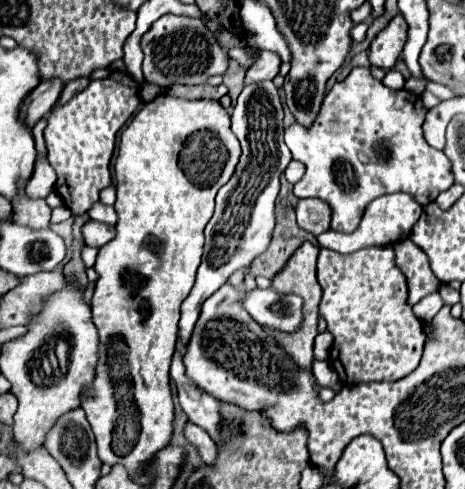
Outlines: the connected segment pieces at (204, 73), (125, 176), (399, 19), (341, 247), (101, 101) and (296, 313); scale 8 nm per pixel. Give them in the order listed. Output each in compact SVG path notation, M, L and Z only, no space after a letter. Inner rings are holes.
M165 14L141 36L141 50L145 54L143 74L147 82L161 88L171 84L205 84L213 74L223 74L227 70L229 56L219 46L215 34L199 18Z
M159 94L155 100L143 104L143 108L133 116L133 120L127 124L127 128L121 132L121 140L119 140L119 154L117 154L117 160L115 160L115 182L117 182L117 202L115 202L115 210L117 210L117 216L119 216L119 222L117 222L117 234L111 242L107 242L103 248L99 248L99 254L97 254L97 262L95 262L95 272L99 274L97 282L95 282L95 292L93 292L93 298L91 298L91 310L93 310L93 322L99 330L99 338L101 342L109 348L109 354L107 356L99 356L99 362L97 362L97 368L95 368L95 378L89 386L91 394L83 394L81 396L81 408L85 410L87 414L87 420L93 428L93 434L95 434L95 440L97 440L97 450L99 450L99 458L101 462L113 466L113 464L123 464L127 466L127 470L135 470L137 466L143 466L147 464L153 454L161 448L165 448L171 440L171 432L173 432L173 400L171 400L171 388L169 388L169 364L171 364L171 356L173 356L173 350L175 350L175 342L177 342L177 324L179 324L179 306L181 302L189 296L191 288L193 288L193 282L195 282L195 272L201 264L201 256L203 256L203 230L209 222L209 218L213 216L213 208L215 208L215 194L217 190L233 176L235 172L235 166L239 162L239 156L241 156L241 146L239 146L239 140L237 136L233 136L231 132L231 126L229 126L229 114L227 110L217 102L217 100L185 100L185 98L175 98L175 96L169 96L169 94ZM191 140L191 146L195 146L197 142L197 150L191 152L191 178L185 174L185 158L183 158L183 150L187 148Z
M397 14L371 42L371 48L369 48L371 66L391 70L395 66L403 46L407 44L407 32L409 32L409 26L407 26L403 14Z
M391 194L391 196L381 196L379 200L373 200L367 206L367 212L359 224L359 228L353 234L345 234L345 232L335 232L335 230L327 230L323 234L317 236L317 242L321 248L331 248L335 252L341 254L349 254L355 252L363 246L391 246L399 240L409 238L415 222L419 220L423 208L417 204L415 198L407 196L407 194Z
M111 72L105 80L91 80L89 86L75 94L65 106L57 106L49 114L45 128L47 158L57 172L55 192L63 198L73 214L83 214L99 200L99 192L111 184L109 164L115 150L115 136L121 126L135 114L139 106L139 86L125 72Z
M255 288L245 292L241 304L261 326L281 332L295 332L301 324L303 300L299 300L299 296L279 296L277 292Z

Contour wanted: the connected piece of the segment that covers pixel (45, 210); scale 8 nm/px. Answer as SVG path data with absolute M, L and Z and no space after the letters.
M19 192L19 196L13 200L13 212L15 222L19 226L27 226L31 230L43 230L51 224L51 208L45 200L29 200L25 192Z

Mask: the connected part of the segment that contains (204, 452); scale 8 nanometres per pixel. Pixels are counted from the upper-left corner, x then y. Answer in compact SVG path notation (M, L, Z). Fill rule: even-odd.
M187 422L185 428L183 428L183 434L185 434L185 438L197 448L197 454L201 456L203 462L207 462L207 464L213 464L213 462L215 462L217 446L213 444L211 436L209 436L203 428L199 428L199 426Z

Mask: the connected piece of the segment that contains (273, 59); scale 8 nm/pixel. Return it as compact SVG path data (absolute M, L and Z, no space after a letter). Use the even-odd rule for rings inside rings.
M261 52L257 62L247 70L245 74L245 86L249 84L257 84L257 82L265 82L265 80L273 80L279 72L279 56L273 52Z

